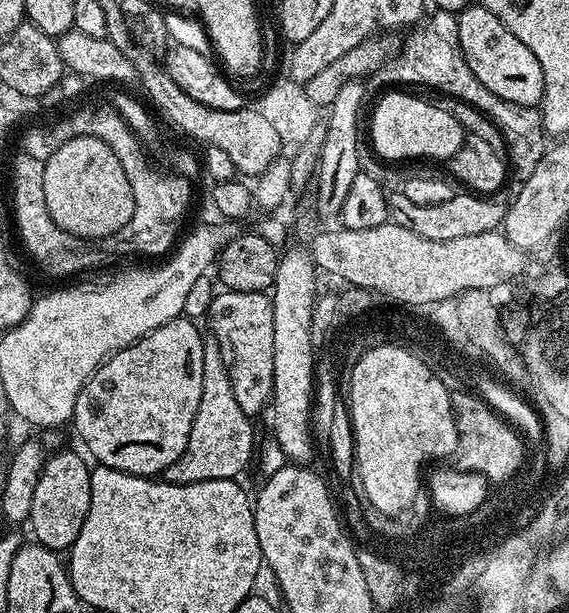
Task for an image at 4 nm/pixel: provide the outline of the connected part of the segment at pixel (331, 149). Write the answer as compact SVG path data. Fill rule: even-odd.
M361 78L344 83L340 93L336 94L335 100L328 107L330 116L324 119L326 132L324 133L323 149L319 153L316 166L318 188L314 191L314 207L326 225L334 225L339 222L341 209L344 207L345 198L348 197L349 189L352 187L353 178L360 171L360 165L358 165L358 114L362 111L362 102L366 99L366 91L368 92L367 84Z

